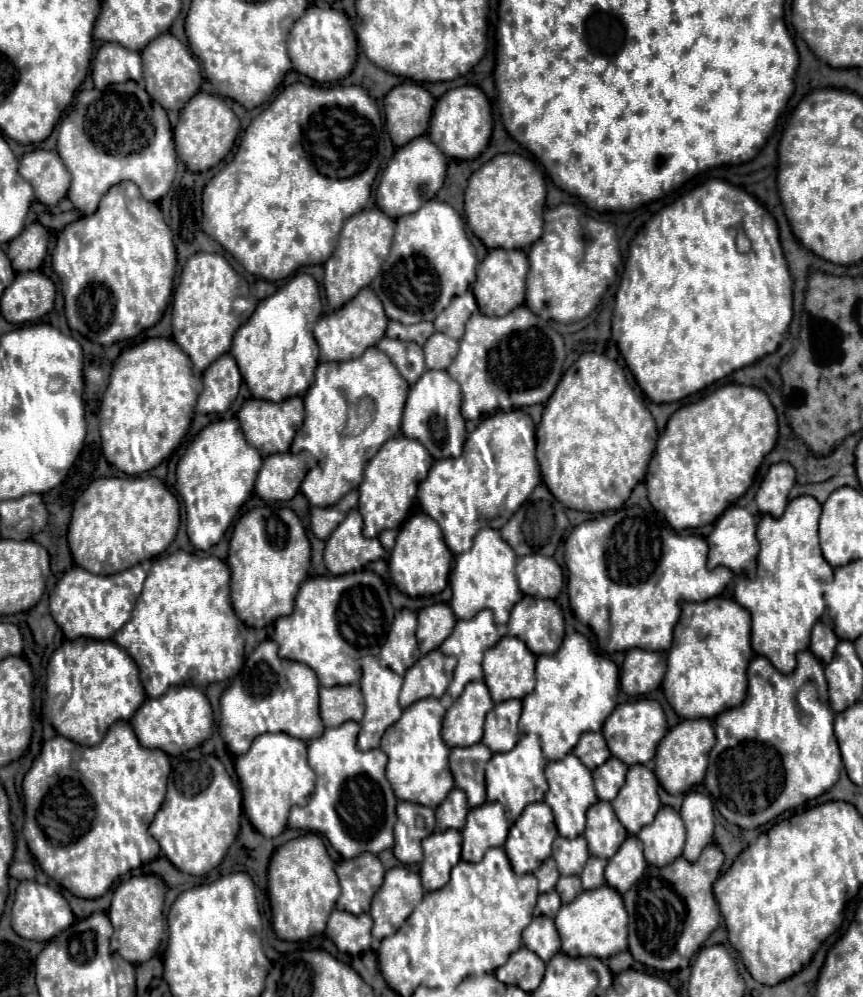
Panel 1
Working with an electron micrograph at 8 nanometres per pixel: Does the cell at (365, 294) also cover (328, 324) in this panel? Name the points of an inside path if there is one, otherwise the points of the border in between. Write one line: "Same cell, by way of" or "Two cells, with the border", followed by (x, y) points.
Same cell, by way of (348, 313)

